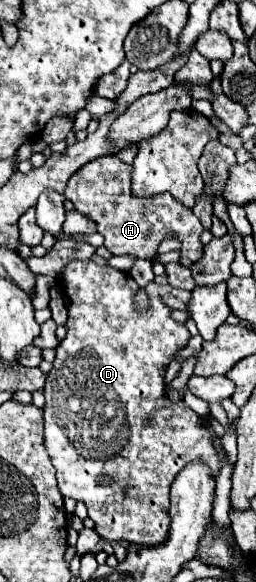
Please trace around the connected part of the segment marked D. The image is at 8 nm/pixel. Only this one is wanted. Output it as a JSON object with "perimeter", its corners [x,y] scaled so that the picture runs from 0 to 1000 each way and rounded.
{"perimeter":[[[352,445],[273,448],[242,466],[242,490],[281,517],[281,531],[266,531],[258,579],[219,600],[211,631],[172,665],[172,768],[219,806],[227,840],[250,854],[336,868],[344,888],[367,895],[367,912],[406,930],[484,930],[555,940],[633,936],[664,909],[656,871],[680,820],[766,789],[820,802],[828,820],[859,813],[852,775],[781,716],[711,689],[672,692],[641,679],[641,637],[672,610],[734,589],[742,572],[664,545],[672,534],[625,517],[625,507],[672,503],[734,521],[742,500],[594,483],[570,490],[586,524],[570,534],[539,534],[523,524],[539,486],[477,466],[391,459]]]}

